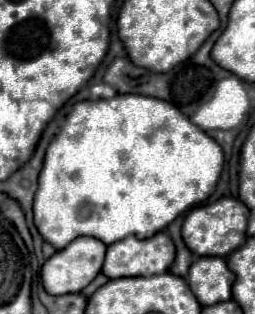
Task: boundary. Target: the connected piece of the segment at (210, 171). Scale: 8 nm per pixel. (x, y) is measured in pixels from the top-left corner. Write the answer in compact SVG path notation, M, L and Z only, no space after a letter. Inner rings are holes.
M115 95L113 99L97 99L97 101L79 101L75 103L71 115L67 117L65 125L61 127L61 133L49 143L45 159L43 159L43 169L39 173L39 187L35 191L35 201L33 201L33 219L35 219L35 227L39 229L41 237L51 243L55 249L65 249L65 245L69 245L73 239L87 235L87 237L95 237L99 241L103 241L105 245L111 245L113 241L121 241L129 235L133 237L153 237L155 233L163 231L173 219L177 219L181 213L185 213L187 209L203 203L209 199L209 195L215 191L215 185L219 181L223 169L223 151L217 145L215 139L211 139L203 129L199 129L197 125L193 125L175 105L161 101L161 99L153 99L153 97L145 97L145 95ZM81 207L89 207L91 215L89 217L81 217Z

